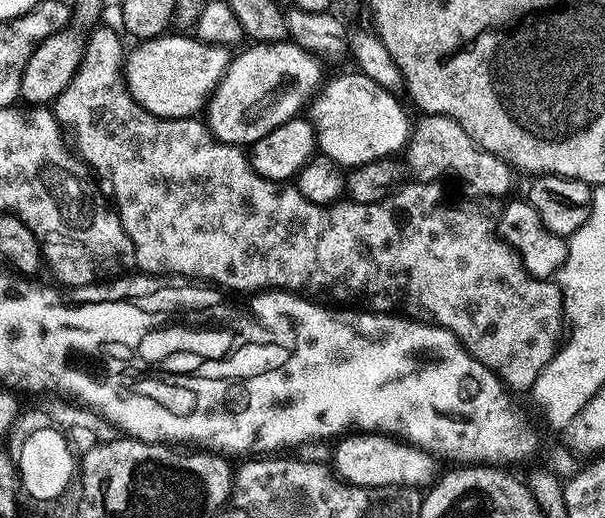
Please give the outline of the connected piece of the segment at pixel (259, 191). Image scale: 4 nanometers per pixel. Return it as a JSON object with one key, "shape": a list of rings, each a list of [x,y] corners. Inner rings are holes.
{"shape":[[[100,24],[91,31],[87,47],[83,53],[81,64],[73,76],[71,83],[61,92],[53,103],[53,113],[64,127],[75,132],[74,147],[88,165],[104,170],[111,181],[110,197],[117,207],[121,224],[135,245],[135,266],[146,275],[166,276],[165,274],[184,274],[187,280],[202,280],[214,284],[224,291],[251,290],[250,292],[270,292],[286,290],[304,298],[318,300],[323,304],[350,304],[355,308],[366,308],[381,314],[396,313],[400,316],[414,318],[420,322],[429,322],[432,326],[440,326],[459,337],[459,343],[471,353],[481,364],[485,364],[502,380],[508,391],[530,391],[537,376],[545,368],[561,347],[561,339],[565,334],[565,315],[563,293],[554,281],[533,277],[519,259],[519,253],[510,245],[506,237],[479,210],[466,210],[463,206],[450,206],[443,202],[443,190],[438,181],[408,181],[399,187],[390,198],[379,202],[353,202],[340,200],[330,206],[322,206],[305,196],[293,184],[287,182],[271,182],[260,176],[251,167],[250,157],[240,147],[230,146],[228,142],[218,141],[207,128],[206,121],[193,118],[162,118],[150,114],[133,100],[127,90],[125,77],[125,46],[119,39],[118,29],[110,30],[106,24]]]}

